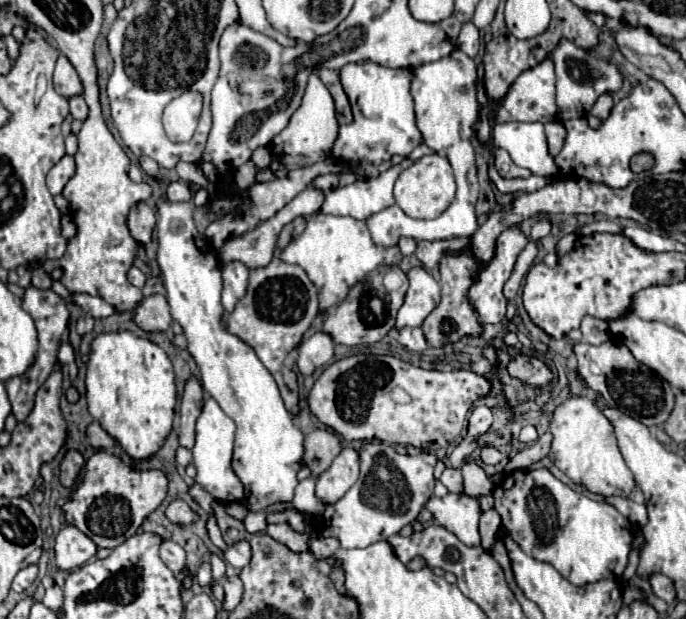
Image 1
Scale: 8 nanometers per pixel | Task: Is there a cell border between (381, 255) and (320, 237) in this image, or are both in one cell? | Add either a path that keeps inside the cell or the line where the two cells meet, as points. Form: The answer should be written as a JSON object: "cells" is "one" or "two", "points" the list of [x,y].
{"cells":"one","points":[[350,251]]}

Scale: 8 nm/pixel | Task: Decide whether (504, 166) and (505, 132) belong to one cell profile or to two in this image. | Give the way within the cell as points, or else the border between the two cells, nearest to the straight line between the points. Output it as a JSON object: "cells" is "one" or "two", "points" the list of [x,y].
{"cells":"two","points":[[492,149],[505,149],[510,154],[512,161],[514,161],[514,163],[518,167],[529,169],[533,174]]}

